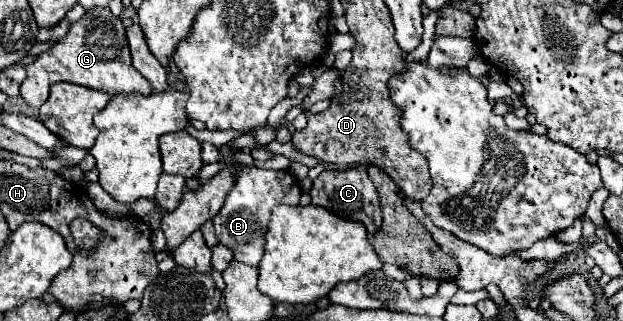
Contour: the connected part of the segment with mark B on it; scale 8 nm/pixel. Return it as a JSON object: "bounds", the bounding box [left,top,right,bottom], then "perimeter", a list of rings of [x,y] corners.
{"bounds":[213,166,301,266],"perimeter":[[[245,166],[241,170],[241,174],[237,176],[237,182],[235,182],[233,190],[229,192],[223,208],[213,218],[217,240],[223,246],[227,246],[239,262],[257,266],[263,256],[263,244],[265,244],[263,236],[267,232],[271,208],[277,202],[295,206],[295,204],[299,204],[299,196],[301,196],[299,182],[287,170],[263,170],[263,168],[255,168],[255,166],[249,166],[249,168]]]}

